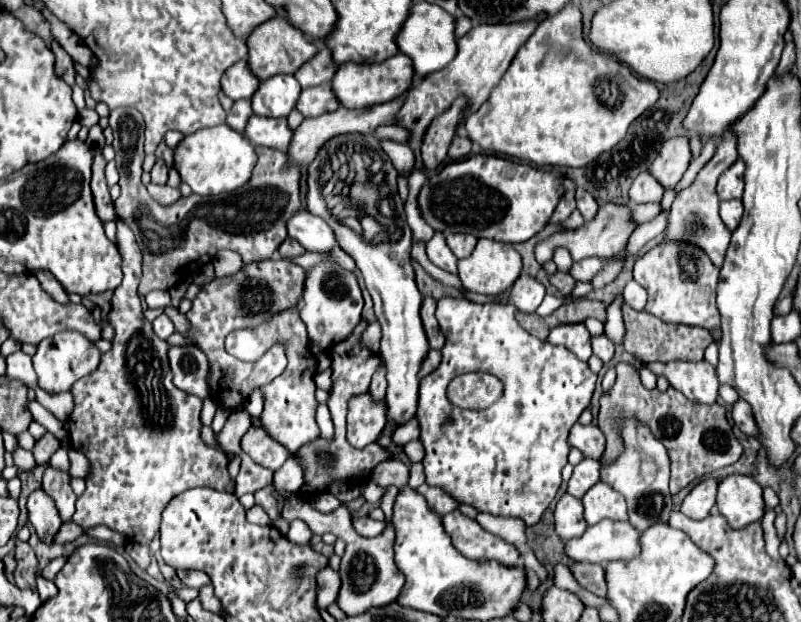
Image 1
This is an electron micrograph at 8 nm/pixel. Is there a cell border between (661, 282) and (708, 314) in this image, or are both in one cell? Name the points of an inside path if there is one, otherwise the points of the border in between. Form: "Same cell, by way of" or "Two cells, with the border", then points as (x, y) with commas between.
Same cell, by way of (686, 299)

